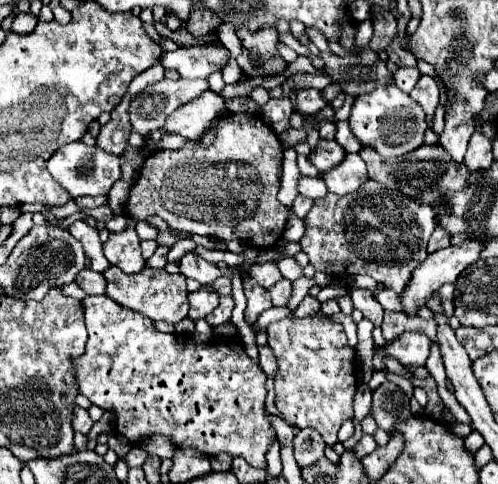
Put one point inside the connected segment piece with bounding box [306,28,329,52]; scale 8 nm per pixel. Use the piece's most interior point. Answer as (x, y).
(318, 39)

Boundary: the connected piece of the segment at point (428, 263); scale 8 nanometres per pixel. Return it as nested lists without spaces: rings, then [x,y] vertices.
[[[464,240],[460,246],[448,246],[448,248],[442,248],[438,252],[432,252],[428,254],[428,258],[414,270],[414,276],[410,278],[410,284],[406,284],[404,292],[400,294],[400,302],[402,302],[402,308],[404,308],[404,314],[406,316],[416,316],[418,310],[426,304],[426,296],[430,296],[430,292],[436,292],[442,284],[446,282],[456,282],[458,274],[470,266],[472,262],[478,260],[478,254],[482,250],[482,242],[476,242],[476,240]]]

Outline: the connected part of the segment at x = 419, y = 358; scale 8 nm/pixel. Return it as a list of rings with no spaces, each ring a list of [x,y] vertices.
[[[404,332],[398,340],[384,346],[382,352],[380,352],[380,348],[372,350],[372,366],[374,366],[374,370],[384,370],[384,358],[386,356],[396,358],[402,366],[424,366],[428,360],[428,354],[430,354],[430,338],[428,336],[424,336],[420,332]]]

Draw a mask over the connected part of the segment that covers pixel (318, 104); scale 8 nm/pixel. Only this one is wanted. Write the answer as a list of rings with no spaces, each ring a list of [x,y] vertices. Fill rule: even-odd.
[[[306,88],[306,90],[298,90],[298,110],[302,114],[318,114],[322,108],[326,108],[328,102],[326,98],[322,96],[320,90],[314,90],[314,88]]]

